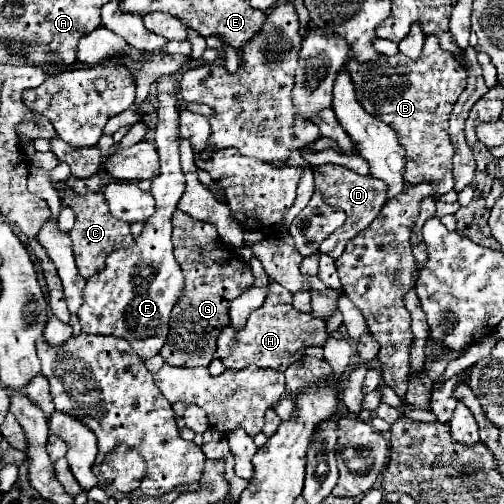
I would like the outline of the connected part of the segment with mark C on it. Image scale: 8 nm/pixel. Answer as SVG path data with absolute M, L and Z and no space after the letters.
M52 181L52 185L56 189L62 189L62 191L58 191L60 203L64 207L74 209L76 223L70 231L70 237L72 237L72 245L74 245L76 267L84 279L88 279L88 277L92 277L104 269L104 261L112 253L112 249L134 245L134 237L130 235L130 225L126 221L112 217L108 203L106 203L106 197L102 193L86 193L86 195L72 193L72 189L66 185L66 181Z

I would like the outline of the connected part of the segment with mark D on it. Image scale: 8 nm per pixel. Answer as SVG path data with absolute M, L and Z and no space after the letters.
M330 163L314 167L314 187L318 193L322 193L324 201L328 201L332 209L342 209L346 213L346 223L338 227L330 237L326 237L320 245L320 253L326 253L332 259L338 259L346 249L346 243L354 239L360 231L364 231L378 217L380 209L386 203L386 187L384 187L384 181L380 179L374 179L370 175L358 175L346 167L330 165Z

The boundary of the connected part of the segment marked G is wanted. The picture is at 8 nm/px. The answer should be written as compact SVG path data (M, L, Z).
M176 211L172 217L174 255L182 267L186 289L170 317L170 335L160 355L174 367L208 367L216 353L220 329L228 323L230 301L252 287L254 277L248 263L238 259L232 249L220 247L218 231L210 223L194 221L190 215Z

